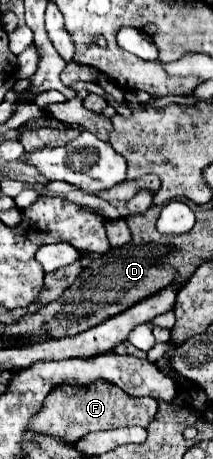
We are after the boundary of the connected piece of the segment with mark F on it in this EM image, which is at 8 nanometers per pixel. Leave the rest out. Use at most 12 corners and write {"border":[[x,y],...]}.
{"border":[[113,383],[53,387],[27,431],[75,443],[147,427],[155,399]]}

